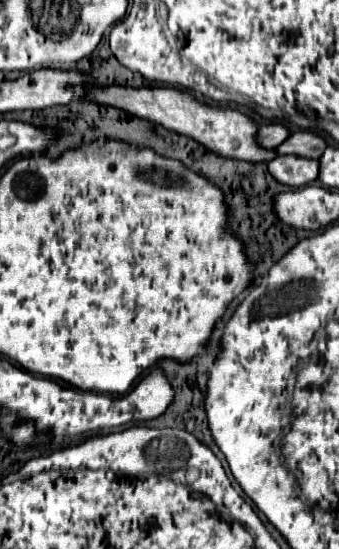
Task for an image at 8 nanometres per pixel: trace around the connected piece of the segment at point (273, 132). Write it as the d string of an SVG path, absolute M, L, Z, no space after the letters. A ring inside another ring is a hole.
M269 123L261 125L257 131L257 143L263 149L273 149L277 143L283 143L289 137L289 129L285 129L281 123Z

